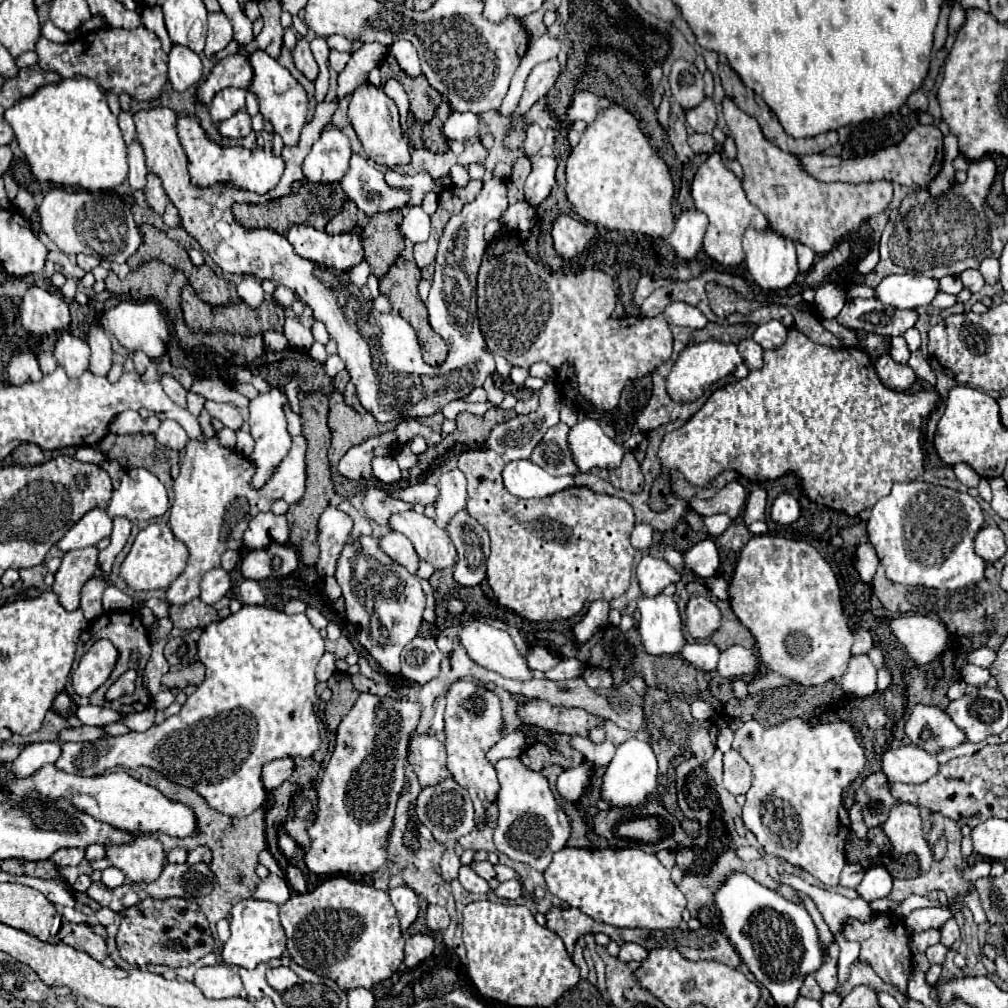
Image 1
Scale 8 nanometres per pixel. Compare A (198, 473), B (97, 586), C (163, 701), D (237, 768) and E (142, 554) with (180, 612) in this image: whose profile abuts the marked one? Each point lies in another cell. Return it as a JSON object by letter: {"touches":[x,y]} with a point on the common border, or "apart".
{"A":{"touches":[184,603]},"B":"apart","C":"apart","D":{"touches":[210,623]},"E":"apart"}

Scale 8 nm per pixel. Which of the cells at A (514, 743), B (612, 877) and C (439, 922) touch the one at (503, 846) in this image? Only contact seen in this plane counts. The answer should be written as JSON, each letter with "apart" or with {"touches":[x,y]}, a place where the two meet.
{"A":{"touches":[506,758]},"B":{"touches":[552,856]},"C":"apart"}

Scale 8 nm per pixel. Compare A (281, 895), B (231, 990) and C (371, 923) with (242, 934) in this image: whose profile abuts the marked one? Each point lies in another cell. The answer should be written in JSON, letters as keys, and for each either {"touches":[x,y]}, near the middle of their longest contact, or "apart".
{"A":{"touches":[266,900]},"B":{"touches":[229,965]},"C":{"touches":[283,929]}}

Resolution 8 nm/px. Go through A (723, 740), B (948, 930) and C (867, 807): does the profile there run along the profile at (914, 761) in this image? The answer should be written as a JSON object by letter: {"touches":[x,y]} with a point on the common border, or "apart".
{"A":"apart","B":"apart","C":{"touches":[884,775]}}

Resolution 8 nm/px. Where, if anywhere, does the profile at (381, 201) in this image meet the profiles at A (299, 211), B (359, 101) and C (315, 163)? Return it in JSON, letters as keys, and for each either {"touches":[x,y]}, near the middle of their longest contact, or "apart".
{"A":{"touches":[343,190]},"B":{"touches":[373,163]},"C":{"touches":[347,169]}}

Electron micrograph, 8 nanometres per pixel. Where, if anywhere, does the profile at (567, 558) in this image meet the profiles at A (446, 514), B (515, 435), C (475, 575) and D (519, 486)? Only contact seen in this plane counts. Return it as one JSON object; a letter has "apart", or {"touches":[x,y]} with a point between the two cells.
{"A":{"touches":[466,485]},"B":{"touches":[496,453]},"C":{"touches":[488,537]},"D":{"touches":[523,497]}}

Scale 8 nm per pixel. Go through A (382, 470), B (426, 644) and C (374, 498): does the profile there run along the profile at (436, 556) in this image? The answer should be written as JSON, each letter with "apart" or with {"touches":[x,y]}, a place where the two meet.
{"A":"apart","B":"apart","C":{"touches":[397,512]}}

